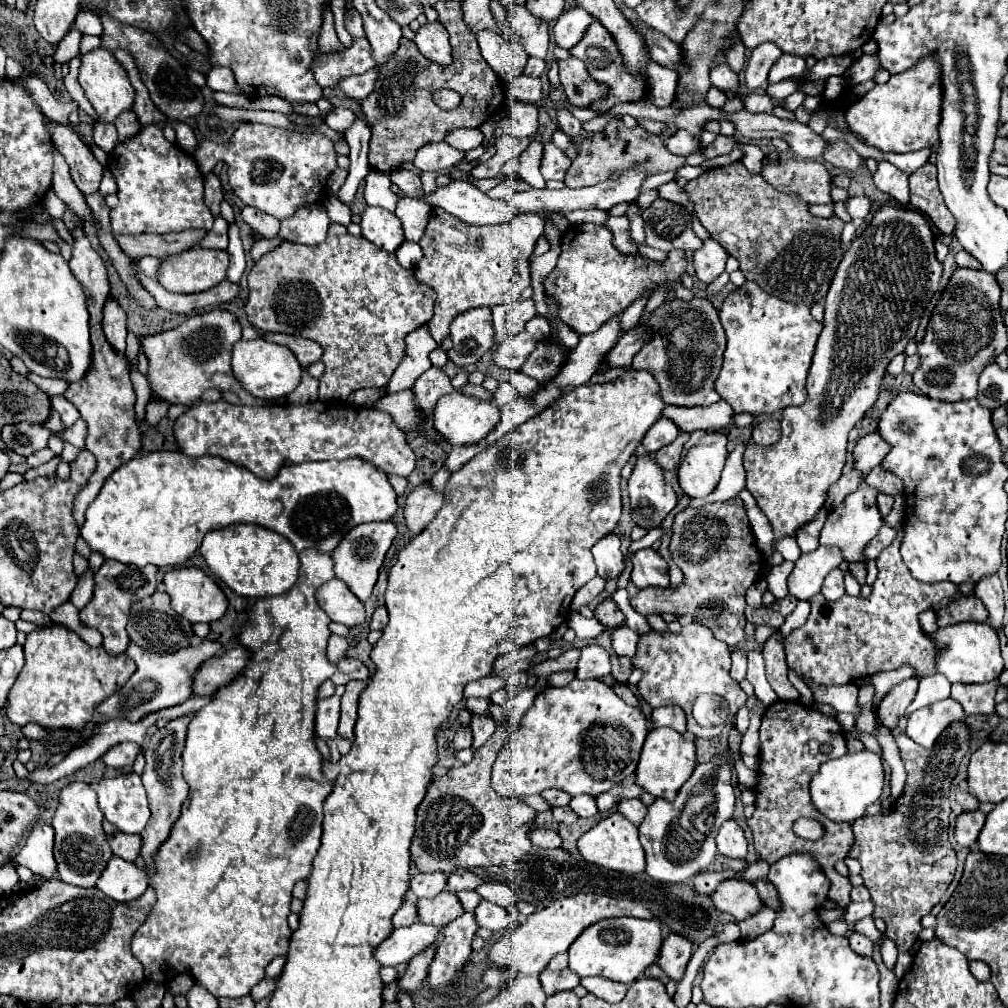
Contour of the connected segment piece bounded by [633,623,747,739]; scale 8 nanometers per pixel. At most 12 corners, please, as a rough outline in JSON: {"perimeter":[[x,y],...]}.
{"perimeter":[[699,623],[641,635],[633,665],[651,707],[683,707],[687,731],[697,695],[723,695],[731,721],[747,703],[729,677],[731,649]]}

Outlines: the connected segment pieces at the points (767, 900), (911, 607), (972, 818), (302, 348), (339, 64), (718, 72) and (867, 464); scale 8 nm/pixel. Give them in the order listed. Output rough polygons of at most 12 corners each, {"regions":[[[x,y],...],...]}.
{"regions":[[[767,879],[755,883],[759,897],[765,905],[779,909],[777,897],[773,883]],[[877,557],[869,597],[811,599],[785,639],[787,667],[845,685],[907,663],[935,675],[919,615],[955,583],[921,583]],[[965,811],[955,823],[955,841],[975,849],[985,813]],[[265,333],[263,339],[289,347],[303,367],[323,349],[303,337]],[[367,37],[311,65],[315,81],[335,87],[339,79],[367,73],[375,57]],[[729,63],[711,69],[711,83],[721,91],[739,91],[739,73]],[[877,431],[867,433],[853,449],[855,469],[867,475],[881,465],[889,443]]]}

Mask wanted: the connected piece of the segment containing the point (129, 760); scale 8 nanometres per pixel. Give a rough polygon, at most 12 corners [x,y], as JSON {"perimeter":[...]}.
{"perimeter":[[119,743],[101,761],[107,767],[131,767],[139,745]]}

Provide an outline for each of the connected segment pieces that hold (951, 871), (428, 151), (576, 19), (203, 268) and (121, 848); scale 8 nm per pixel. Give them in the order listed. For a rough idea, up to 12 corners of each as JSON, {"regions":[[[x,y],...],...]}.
{"regions":[[[967,723],[933,749],[899,729],[907,783],[853,823],[851,857],[901,979],[955,875],[949,785]],[[449,143],[419,149],[413,165],[419,171],[443,171],[465,159]],[[581,7],[563,13],[553,27],[555,43],[571,49],[593,17]],[[195,247],[167,257],[159,283],[201,293],[227,277],[229,253]],[[107,835],[113,855],[135,863],[141,835]]]}

